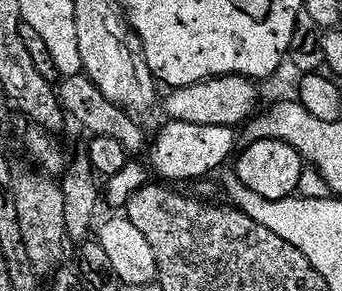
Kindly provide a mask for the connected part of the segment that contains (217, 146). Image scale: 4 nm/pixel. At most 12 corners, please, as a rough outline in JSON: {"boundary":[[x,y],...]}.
{"boundary":[[168,120],[151,147],[167,183],[208,178],[236,130]]}

